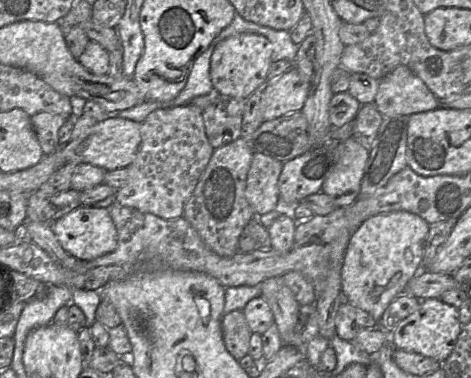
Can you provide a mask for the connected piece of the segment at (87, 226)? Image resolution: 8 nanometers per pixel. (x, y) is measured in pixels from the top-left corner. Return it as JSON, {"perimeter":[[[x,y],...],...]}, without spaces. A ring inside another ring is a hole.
{"perimeter":[[[79,206],[51,223],[61,247],[81,261],[90,261],[114,251],[118,244],[115,225],[106,208]]]}

